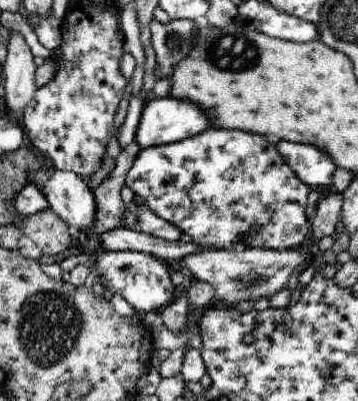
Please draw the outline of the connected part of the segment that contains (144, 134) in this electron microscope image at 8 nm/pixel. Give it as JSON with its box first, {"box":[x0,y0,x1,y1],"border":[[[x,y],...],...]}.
{"box":[135,98,214,148],"border":[[[156,98],[143,106],[140,124],[136,132],[135,141],[141,148],[160,146],[173,142],[183,141],[185,138],[202,134],[207,130],[214,129],[211,120],[207,118],[205,110],[193,102],[185,102],[175,98]]]}

